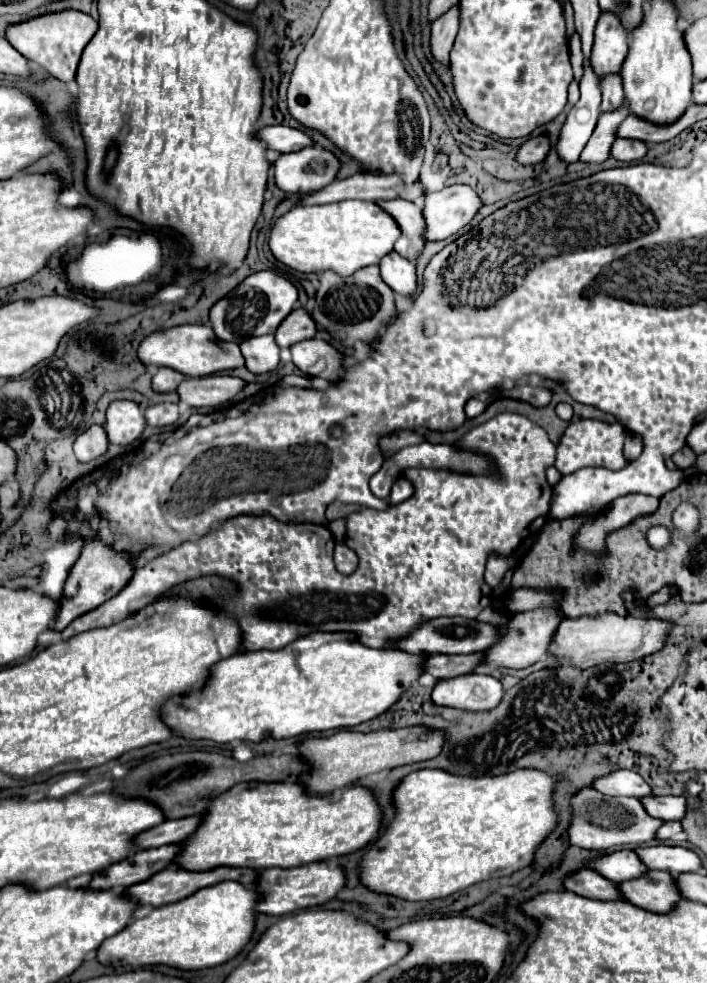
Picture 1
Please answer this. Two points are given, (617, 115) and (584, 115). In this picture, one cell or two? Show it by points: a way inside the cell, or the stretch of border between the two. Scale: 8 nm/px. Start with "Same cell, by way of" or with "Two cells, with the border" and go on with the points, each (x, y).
Two cells, with the border (579, 161), (580, 154), (593, 134), (601, 113)

